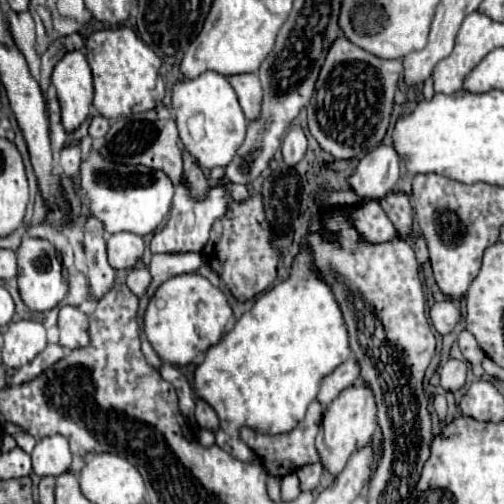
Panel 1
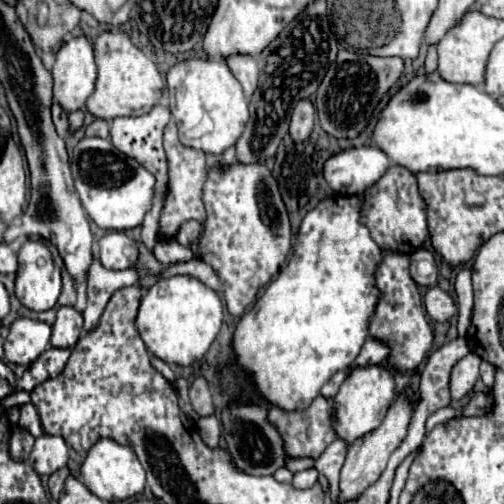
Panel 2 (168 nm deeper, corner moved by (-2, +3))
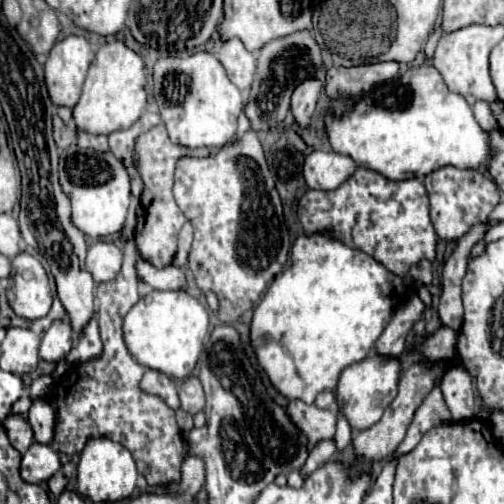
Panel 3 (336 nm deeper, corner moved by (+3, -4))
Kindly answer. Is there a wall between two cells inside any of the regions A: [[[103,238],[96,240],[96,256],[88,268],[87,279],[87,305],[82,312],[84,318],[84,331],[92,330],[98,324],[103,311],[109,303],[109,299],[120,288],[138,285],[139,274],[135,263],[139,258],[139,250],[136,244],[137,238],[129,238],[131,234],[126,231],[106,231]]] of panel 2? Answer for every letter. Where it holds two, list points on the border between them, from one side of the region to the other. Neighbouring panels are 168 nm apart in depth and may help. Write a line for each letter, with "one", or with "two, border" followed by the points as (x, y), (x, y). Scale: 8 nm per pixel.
A: two, border (96, 255), (100, 263), (110, 269), (134, 267)

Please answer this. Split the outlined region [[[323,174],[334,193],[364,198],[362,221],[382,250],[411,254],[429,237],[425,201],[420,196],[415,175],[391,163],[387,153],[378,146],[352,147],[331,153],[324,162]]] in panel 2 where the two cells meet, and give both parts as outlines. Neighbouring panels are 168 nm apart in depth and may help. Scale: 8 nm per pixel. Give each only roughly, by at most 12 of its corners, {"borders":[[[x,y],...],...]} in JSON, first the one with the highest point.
{"borders":[[[373,144],[331,153],[323,174],[334,193],[361,196],[386,176]],[[391,163],[362,193],[382,250],[411,254],[429,237],[415,175]]]}

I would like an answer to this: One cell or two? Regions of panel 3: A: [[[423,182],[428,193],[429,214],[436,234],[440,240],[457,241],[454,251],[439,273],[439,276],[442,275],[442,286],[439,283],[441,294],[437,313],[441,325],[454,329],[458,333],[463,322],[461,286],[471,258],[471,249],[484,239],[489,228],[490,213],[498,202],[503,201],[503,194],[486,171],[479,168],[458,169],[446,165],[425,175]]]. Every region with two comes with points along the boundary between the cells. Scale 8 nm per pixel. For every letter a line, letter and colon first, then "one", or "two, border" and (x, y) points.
A: two, border (488, 222), (476, 223), (456, 240)

